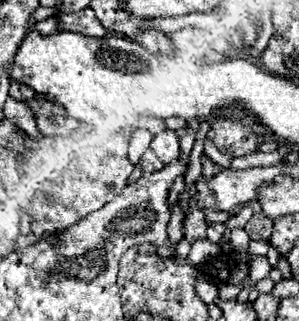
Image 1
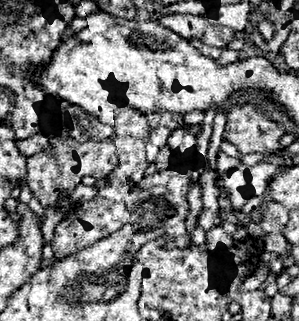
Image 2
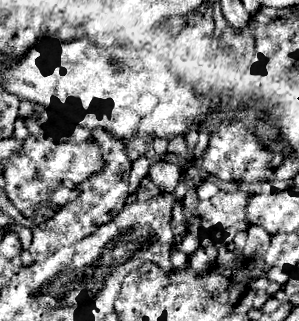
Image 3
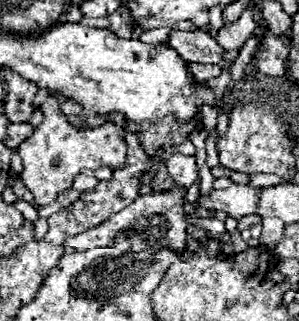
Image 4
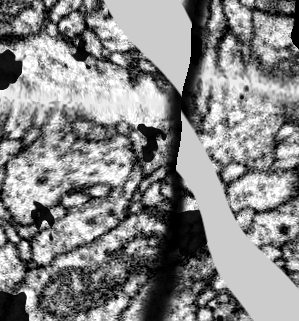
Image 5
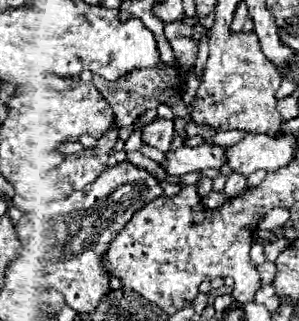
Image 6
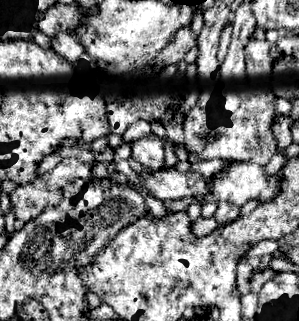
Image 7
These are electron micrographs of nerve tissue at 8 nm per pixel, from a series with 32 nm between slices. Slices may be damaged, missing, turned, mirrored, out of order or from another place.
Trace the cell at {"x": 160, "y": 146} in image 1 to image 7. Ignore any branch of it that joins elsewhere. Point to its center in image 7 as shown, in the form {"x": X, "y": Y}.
{"x": 151, "y": 152}

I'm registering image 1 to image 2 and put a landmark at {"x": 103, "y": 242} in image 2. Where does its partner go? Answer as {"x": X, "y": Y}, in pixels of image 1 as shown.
{"x": 81, "y": 221}

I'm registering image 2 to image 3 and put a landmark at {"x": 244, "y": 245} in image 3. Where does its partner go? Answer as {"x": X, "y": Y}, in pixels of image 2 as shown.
{"x": 260, "y": 218}

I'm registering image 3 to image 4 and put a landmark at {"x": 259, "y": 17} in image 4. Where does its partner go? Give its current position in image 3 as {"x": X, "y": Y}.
{"x": 221, "y": 19}

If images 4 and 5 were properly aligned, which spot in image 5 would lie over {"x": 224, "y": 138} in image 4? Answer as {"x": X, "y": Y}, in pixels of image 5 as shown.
{"x": 205, "y": 126}

